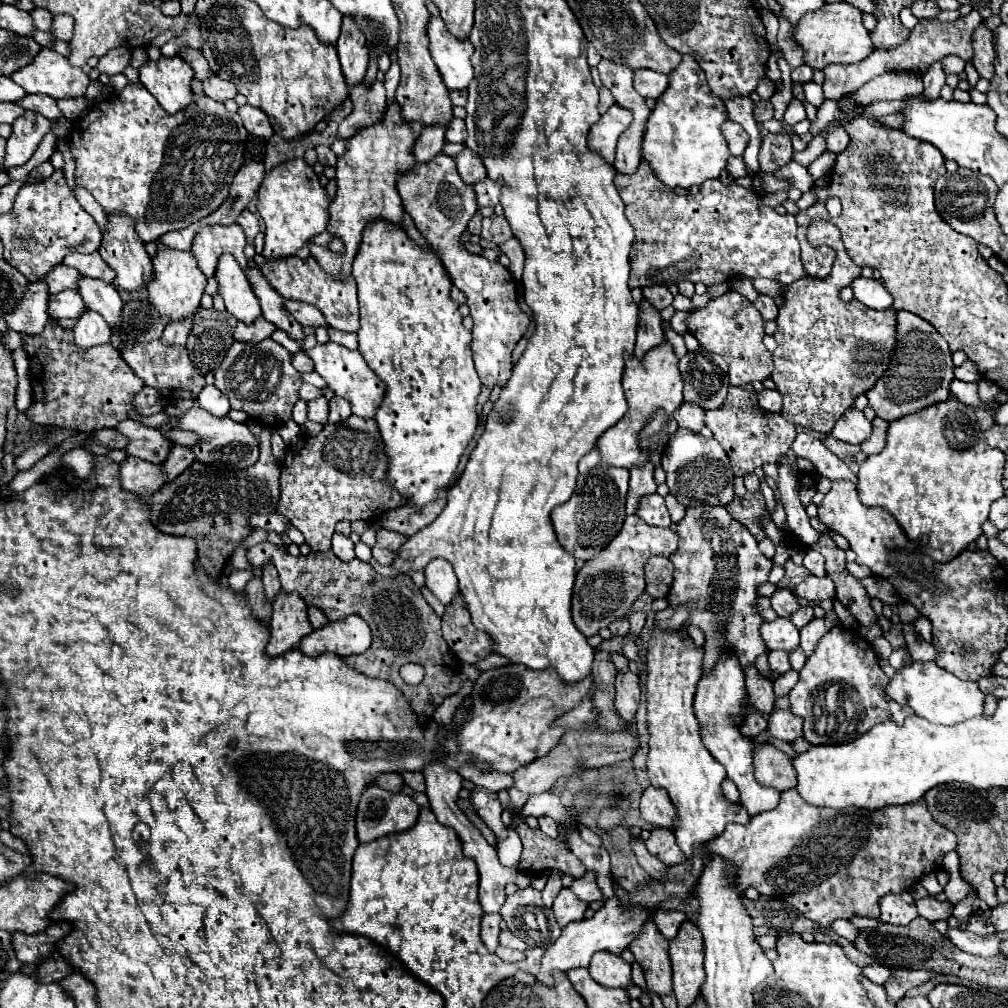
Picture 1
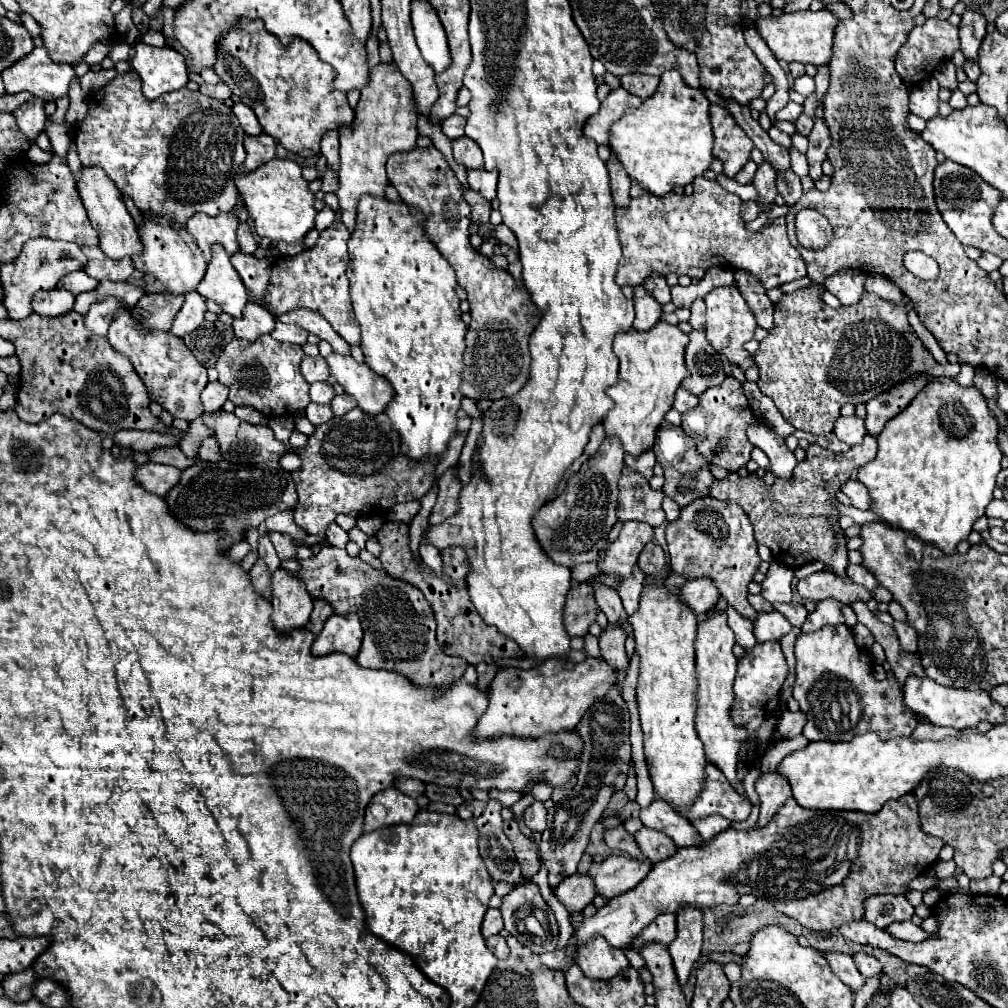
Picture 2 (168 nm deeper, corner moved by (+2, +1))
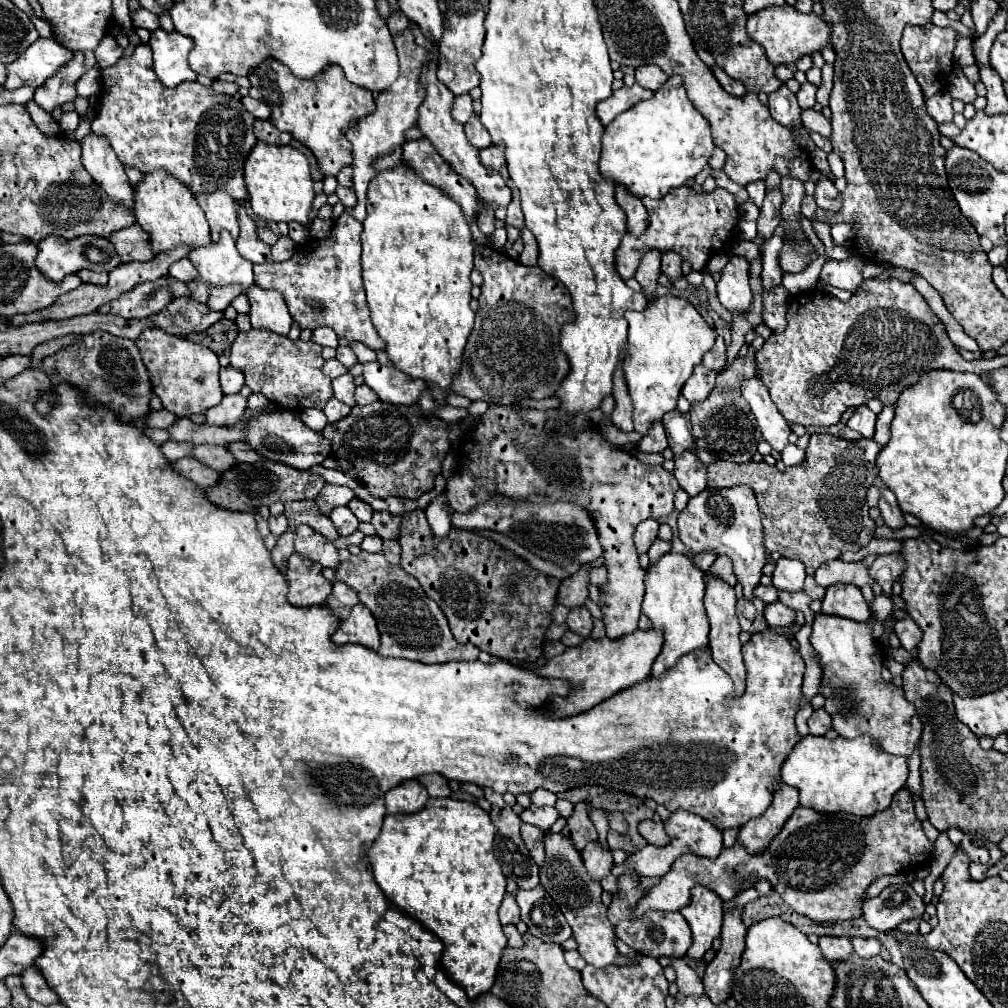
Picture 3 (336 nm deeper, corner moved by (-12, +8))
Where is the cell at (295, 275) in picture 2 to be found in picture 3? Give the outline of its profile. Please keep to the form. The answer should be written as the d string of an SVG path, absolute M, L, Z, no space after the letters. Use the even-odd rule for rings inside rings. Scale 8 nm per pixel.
M344 212L336 220L328 238L312 240L306 248L298 248L290 260L280 264L276 262L254 264L254 280L260 288L274 288L284 294L290 316L300 326L300 330L330 326L338 334L342 346L348 346L352 342L362 342L372 350L384 350L384 340L376 334L372 326L370 308L362 286L361 234L362 223ZM308 298L314 298L326 304L324 314L314 312L306 304Z

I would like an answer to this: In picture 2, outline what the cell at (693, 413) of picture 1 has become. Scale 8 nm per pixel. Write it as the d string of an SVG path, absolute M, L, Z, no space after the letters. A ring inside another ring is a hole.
M680 387L680 391L676 391L676 399L674 399L674 409L678 413L686 413L690 409L694 409L698 403L698 397L696 395L690 395L684 387Z

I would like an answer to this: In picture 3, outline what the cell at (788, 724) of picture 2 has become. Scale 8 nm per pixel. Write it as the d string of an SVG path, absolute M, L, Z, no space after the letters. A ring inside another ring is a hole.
M824 708L814 710L814 714L808 720L808 728L810 728L810 734L824 736L828 732L828 728L832 728L832 720L828 720L828 712Z

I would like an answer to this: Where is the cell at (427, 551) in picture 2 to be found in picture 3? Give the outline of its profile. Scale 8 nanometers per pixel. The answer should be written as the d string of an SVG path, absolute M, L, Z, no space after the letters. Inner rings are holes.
M444 496L432 498L432 502L426 508L426 518L430 522L430 528L436 536L446 536L450 532L450 514L448 514L448 502Z

